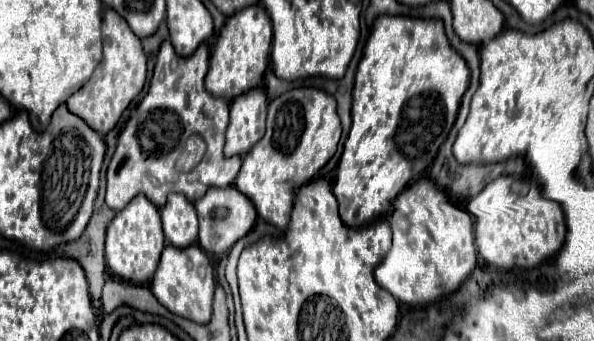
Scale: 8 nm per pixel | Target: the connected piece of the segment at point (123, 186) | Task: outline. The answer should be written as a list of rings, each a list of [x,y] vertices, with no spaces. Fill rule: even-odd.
[[[169,39],[161,43],[151,85],[119,133],[117,149],[107,169],[105,203],[111,209],[123,209],[139,193],[147,195],[157,207],[165,205],[169,193],[183,193],[189,201],[195,201],[205,195],[209,185],[227,187],[235,181],[241,167],[241,157],[223,155],[225,129],[229,123],[229,101],[209,95],[203,87],[205,71],[210,64],[210,49],[207,46],[205,43],[199,45],[191,57],[179,57]],[[193,133],[199,133],[205,139],[207,155],[197,171],[179,173],[175,169],[175,159],[187,137]]]

